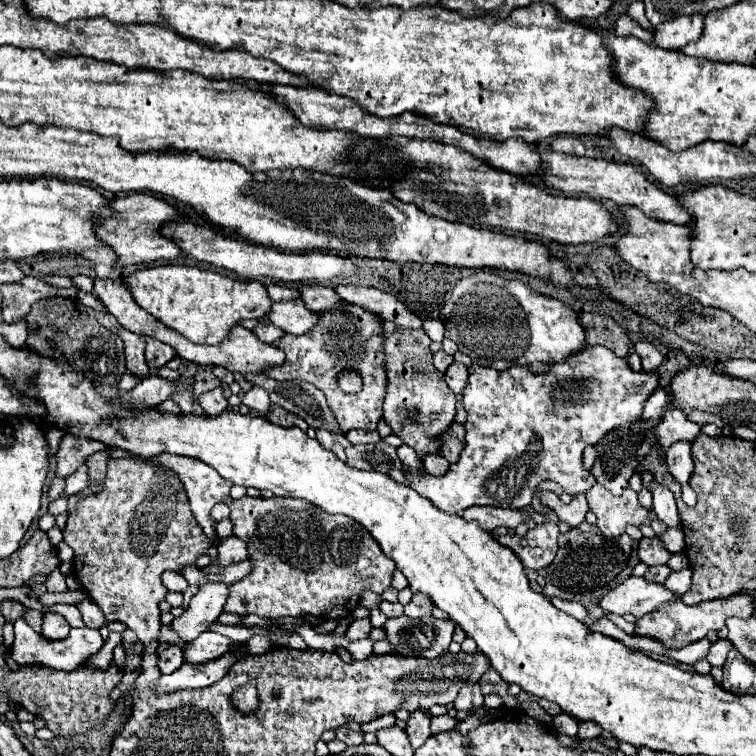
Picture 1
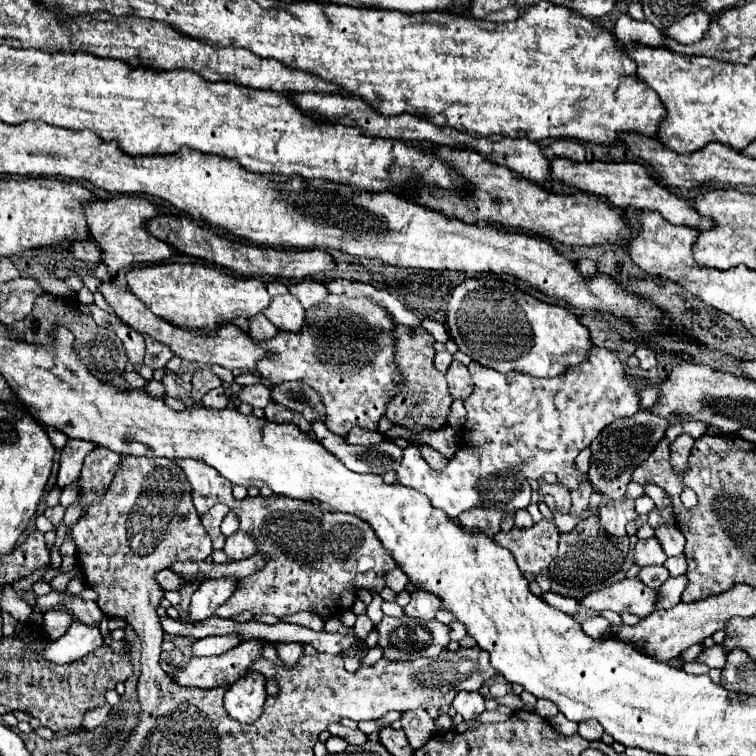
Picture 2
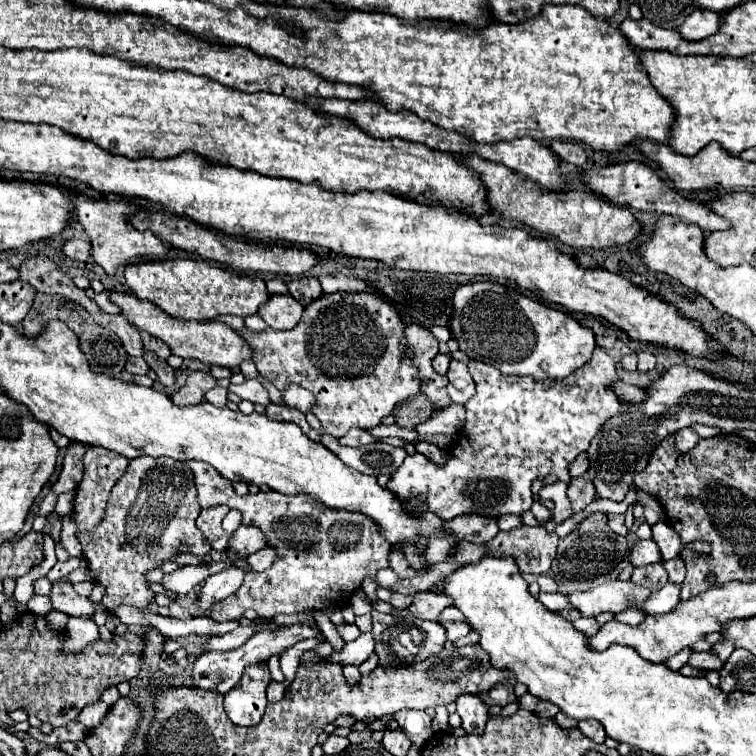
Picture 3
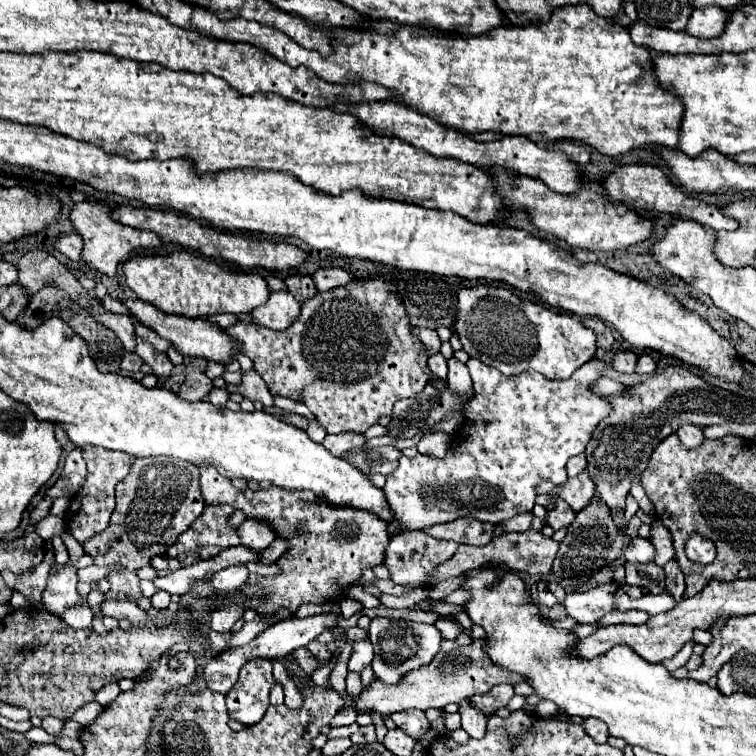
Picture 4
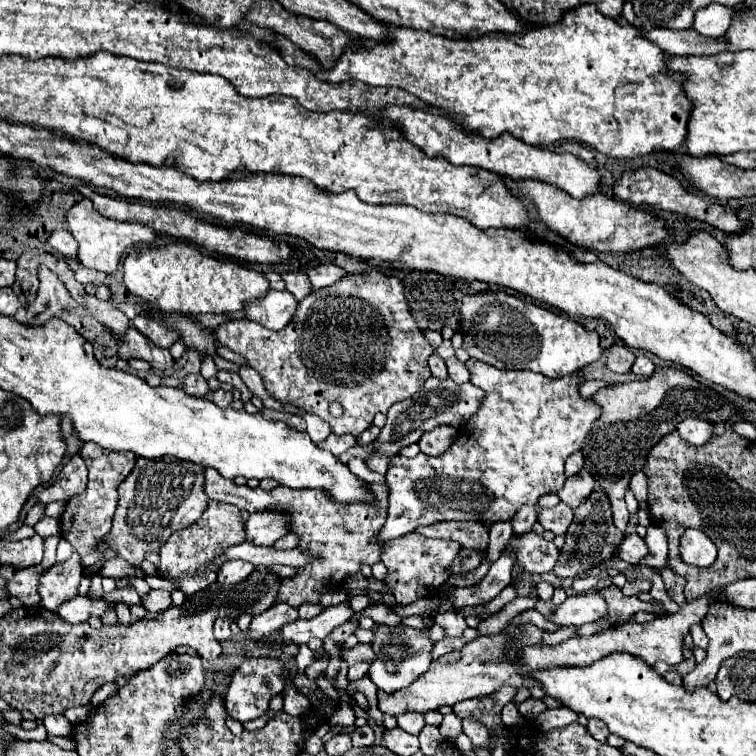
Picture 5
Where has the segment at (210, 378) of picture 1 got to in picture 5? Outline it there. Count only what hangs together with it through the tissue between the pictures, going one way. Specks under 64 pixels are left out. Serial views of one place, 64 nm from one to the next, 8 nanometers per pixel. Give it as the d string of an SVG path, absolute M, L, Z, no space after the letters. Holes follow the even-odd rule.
M188 374L184 378L184 386L182 390L188 394L188 396L194 396L194 398L204 398L208 394L208 382L202 374Z

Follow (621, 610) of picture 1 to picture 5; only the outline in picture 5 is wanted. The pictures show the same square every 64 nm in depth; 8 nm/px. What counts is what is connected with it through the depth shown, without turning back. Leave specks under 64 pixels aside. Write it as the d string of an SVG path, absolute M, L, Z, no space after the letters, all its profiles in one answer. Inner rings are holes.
M600 590L580 594L580 596L568 596L550 616L552 622L560 626L582 626L588 622L594 622L602 618L608 610L606 600L602 598Z

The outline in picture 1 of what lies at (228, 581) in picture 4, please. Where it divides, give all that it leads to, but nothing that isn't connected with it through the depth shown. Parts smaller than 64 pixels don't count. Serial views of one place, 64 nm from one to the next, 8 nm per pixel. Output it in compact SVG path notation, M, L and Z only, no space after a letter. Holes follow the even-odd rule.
M212 582L204 584L200 592L190 600L186 612L172 622L172 628L184 642L196 640L222 614L226 596L228 596L226 584L212 584Z

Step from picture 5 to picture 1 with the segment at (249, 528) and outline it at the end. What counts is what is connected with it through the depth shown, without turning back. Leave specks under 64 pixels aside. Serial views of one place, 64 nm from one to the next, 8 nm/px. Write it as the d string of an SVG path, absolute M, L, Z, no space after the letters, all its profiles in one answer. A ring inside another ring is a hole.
M236 536L222 540L216 548L218 548L218 556L212 560L212 564L218 566L230 566L248 558L248 550L244 548L244 542L236 540Z

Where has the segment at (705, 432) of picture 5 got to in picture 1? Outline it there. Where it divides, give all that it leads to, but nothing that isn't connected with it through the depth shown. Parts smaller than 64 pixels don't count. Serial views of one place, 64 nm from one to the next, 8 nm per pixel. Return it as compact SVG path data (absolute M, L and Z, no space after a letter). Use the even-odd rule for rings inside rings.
M676 442L666 452L666 464L668 472L672 472L674 478L690 478L694 470L694 462L690 456L690 442Z

